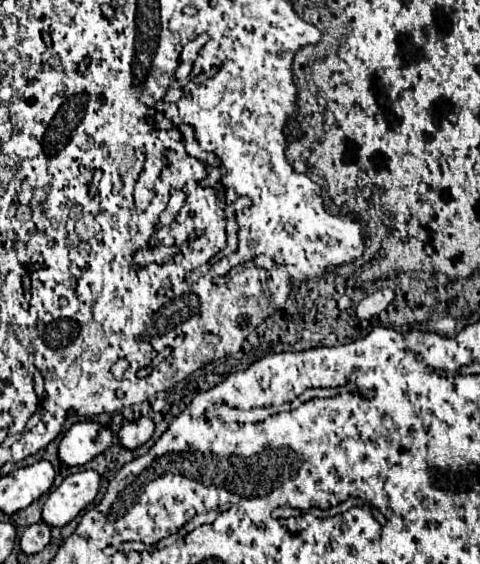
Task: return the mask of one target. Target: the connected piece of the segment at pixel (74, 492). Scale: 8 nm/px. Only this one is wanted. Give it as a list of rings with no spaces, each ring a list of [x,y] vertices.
[[[81,468],[69,474],[53,492],[49,492],[43,504],[43,520],[49,526],[69,524],[81,510],[85,510],[97,496],[101,476],[93,468]]]

